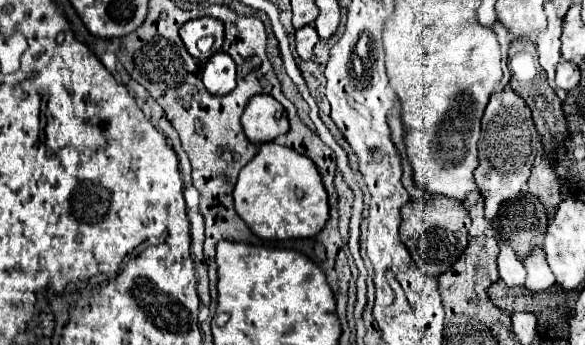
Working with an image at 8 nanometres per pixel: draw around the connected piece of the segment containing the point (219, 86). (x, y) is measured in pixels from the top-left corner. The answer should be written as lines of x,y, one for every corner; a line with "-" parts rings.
218,51
206,61
204,85
212,95
228,95
236,87
236,65
228,53

